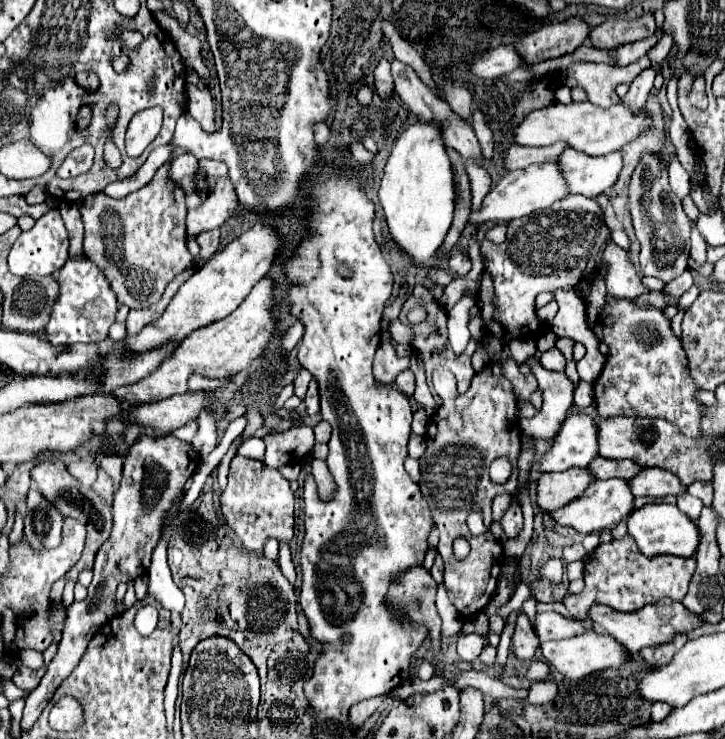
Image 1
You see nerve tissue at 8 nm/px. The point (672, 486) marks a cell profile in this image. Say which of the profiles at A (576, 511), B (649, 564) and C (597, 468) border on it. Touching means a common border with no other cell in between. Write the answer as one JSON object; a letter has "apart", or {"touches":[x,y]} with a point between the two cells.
{"A":{"touches":[630,489]},"B":"apart","C":{"touches":[638,473]}}

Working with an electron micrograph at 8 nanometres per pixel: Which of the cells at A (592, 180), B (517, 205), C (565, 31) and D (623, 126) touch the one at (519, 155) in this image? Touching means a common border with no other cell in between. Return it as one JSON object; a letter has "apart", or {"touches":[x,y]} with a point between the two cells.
{"A":{"touches":[560,154]},"B":{"touches":[533,164]},"C":"apart","D":{"touches":[540,145]}}

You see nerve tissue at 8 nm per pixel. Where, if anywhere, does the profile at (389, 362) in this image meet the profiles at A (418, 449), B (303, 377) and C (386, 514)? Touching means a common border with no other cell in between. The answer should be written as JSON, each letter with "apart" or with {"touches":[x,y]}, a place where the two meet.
{"A":"apart","B":"apart","C":{"touches":[373,372]}}

